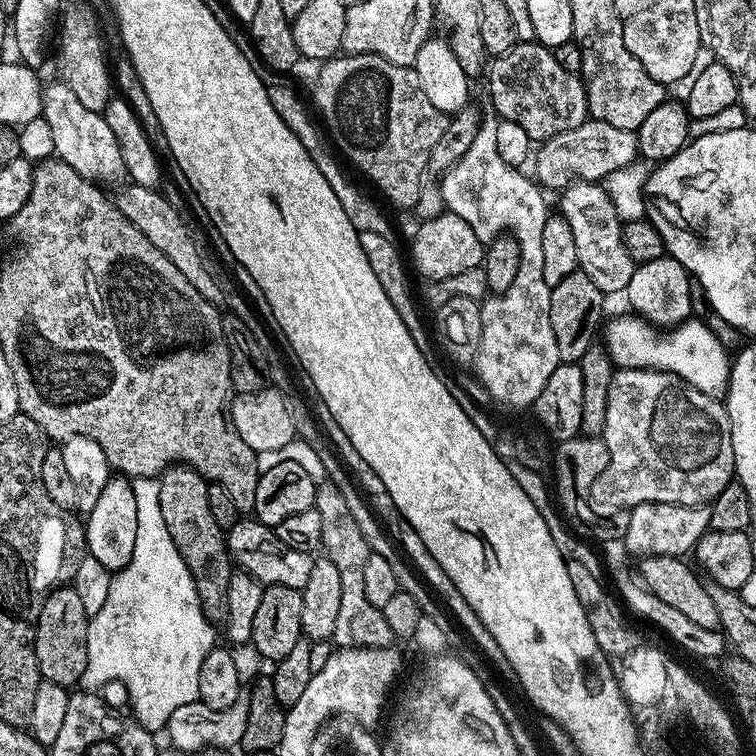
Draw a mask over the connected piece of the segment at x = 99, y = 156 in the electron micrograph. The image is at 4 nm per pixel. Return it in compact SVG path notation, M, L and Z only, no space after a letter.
M59 82L43 85L41 110L44 121L50 126L54 137L54 153L59 159L65 160L78 174L86 179L99 182L101 185L125 183L128 170L122 160L122 150L118 146L118 138L104 121L103 115L87 106L76 97L70 86Z

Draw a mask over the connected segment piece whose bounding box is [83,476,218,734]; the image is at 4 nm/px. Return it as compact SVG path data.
M141 476L133 483L132 489L134 490L134 502L138 502L138 539L134 541L134 554L128 565L112 577L110 598L106 598L106 606L102 606L100 613L91 617L88 621L88 661L86 662L83 683L92 686L92 683L108 684L111 680L117 680L118 683L124 684L125 690L128 691L128 700L132 703L130 712L136 723L156 734L159 733L159 728L161 731L167 725L170 714L174 714L174 710L178 710L178 706L186 706L200 698L198 694L198 674L202 671L202 661L206 659L206 654L210 654L212 648L217 647L218 640L216 640L215 630L212 629L215 628L213 621L205 616L200 605L198 590L194 586L194 578L190 574L178 546L174 546L174 538L170 538L170 530L166 530L166 518L162 514L162 502L160 501L159 479L151 476Z

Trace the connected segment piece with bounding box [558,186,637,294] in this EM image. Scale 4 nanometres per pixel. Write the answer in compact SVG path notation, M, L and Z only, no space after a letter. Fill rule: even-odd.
M572 186L565 187L563 192L564 197L560 200L558 212L567 221L574 234L574 244L578 250L579 271L586 273L601 292L605 294L623 293L637 266L630 258L630 254L626 254L626 246L622 242L623 223L616 216L611 203L603 202L604 204L596 204L593 208L576 208L576 192Z

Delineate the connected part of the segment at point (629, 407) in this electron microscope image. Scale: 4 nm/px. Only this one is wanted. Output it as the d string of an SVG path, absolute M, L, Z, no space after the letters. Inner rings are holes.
M616 368L612 373L610 390L606 400L606 426L602 437L610 454L610 480L616 483L615 495L625 505L635 506L646 502L662 502L663 504L703 504L715 500L718 494L722 494L724 487L733 483L736 466L734 464L734 446L732 445L732 424L728 421L727 407L717 397L702 394L694 386L690 386L682 378L678 378L669 372L659 372L653 368Z

